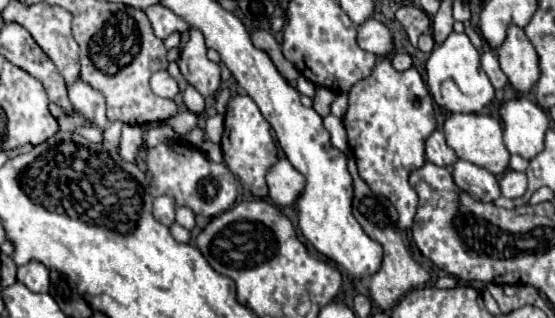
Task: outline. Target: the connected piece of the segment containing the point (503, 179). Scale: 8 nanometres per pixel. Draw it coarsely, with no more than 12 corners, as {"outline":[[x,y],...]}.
{"outline":[[506,170],[500,176],[500,192],[518,198],[526,192],[524,172]]}

